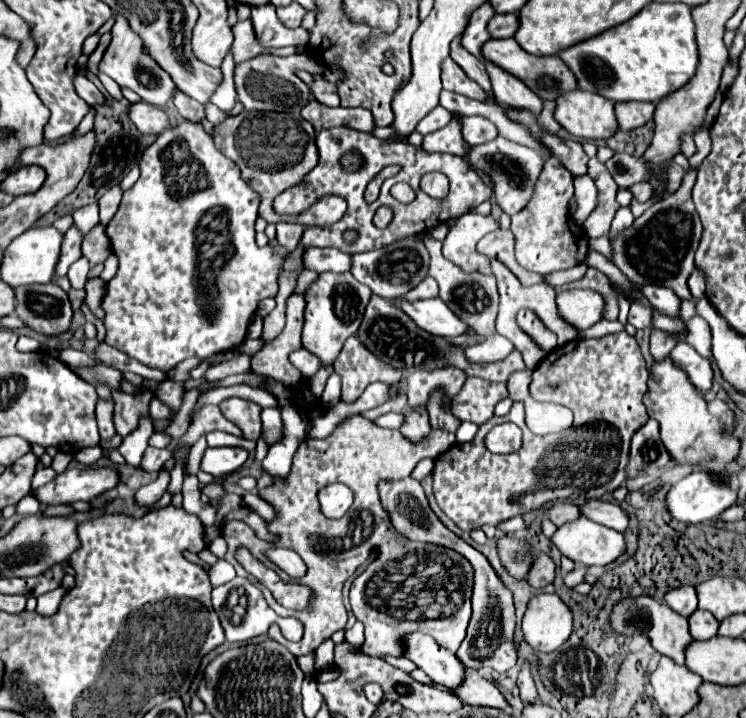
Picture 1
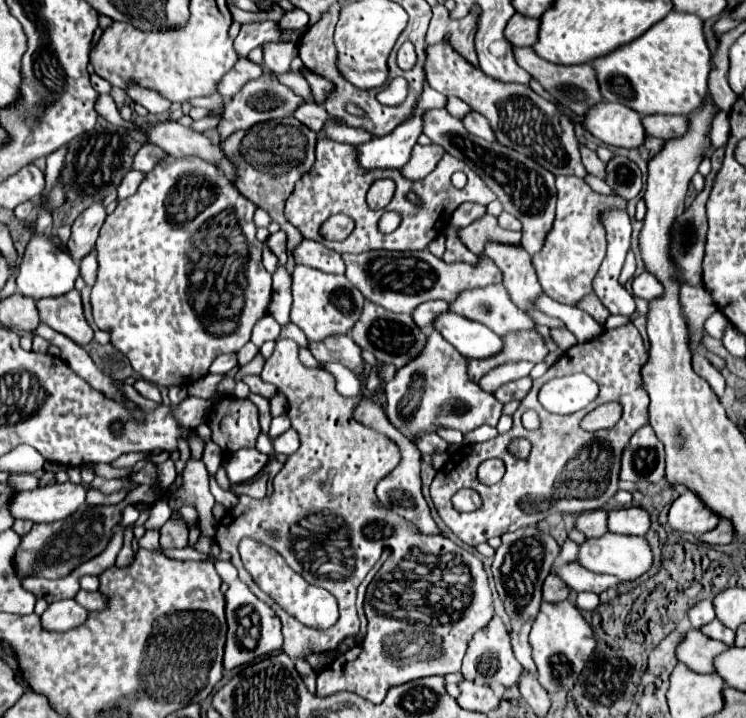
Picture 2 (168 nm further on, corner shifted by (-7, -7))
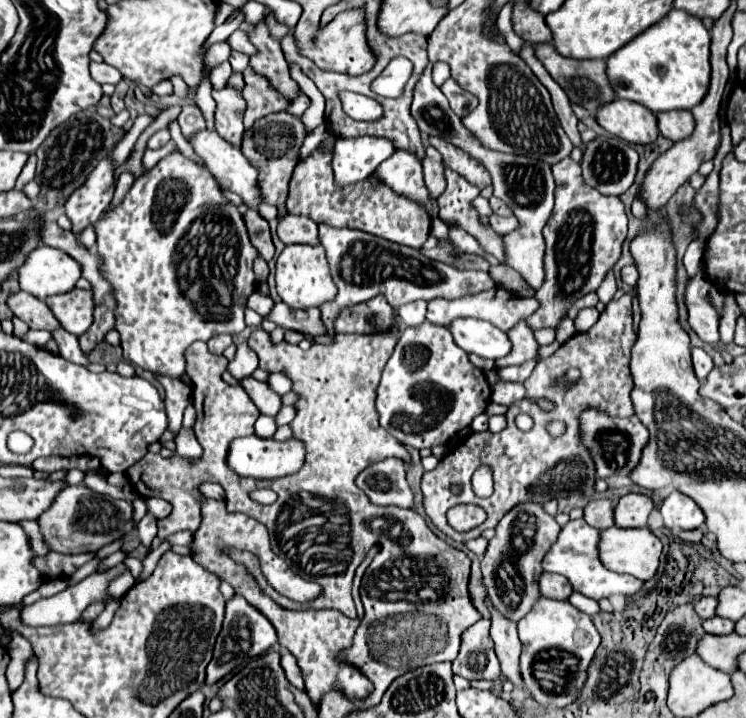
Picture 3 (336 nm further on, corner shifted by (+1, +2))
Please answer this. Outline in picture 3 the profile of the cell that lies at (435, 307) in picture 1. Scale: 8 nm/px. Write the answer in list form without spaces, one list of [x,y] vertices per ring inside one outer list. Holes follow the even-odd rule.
[[[455,318],[449,326],[453,340],[467,354],[477,354],[481,358],[503,358],[511,350],[511,342],[505,332],[493,324],[477,318]]]

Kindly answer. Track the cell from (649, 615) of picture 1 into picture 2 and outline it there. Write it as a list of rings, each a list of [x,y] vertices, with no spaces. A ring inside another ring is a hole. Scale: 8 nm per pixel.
[[[691,629],[687,637],[681,641],[681,647],[677,647],[677,659],[689,665],[697,673],[715,673],[713,661],[717,655],[721,655],[727,649],[729,645],[713,641],[705,637],[701,631]]]

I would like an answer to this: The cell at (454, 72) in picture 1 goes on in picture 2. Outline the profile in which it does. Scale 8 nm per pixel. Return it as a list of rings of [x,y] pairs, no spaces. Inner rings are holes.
[[[441,41],[437,45],[427,47],[425,73],[427,73],[427,83],[435,91],[443,93],[445,97],[455,95],[461,101],[465,101],[473,111],[481,113],[489,121],[495,139],[501,145],[537,161],[553,175],[585,177],[587,171],[581,163],[579,141],[575,137],[573,121],[565,117],[553,103],[539,97],[527,85],[503,83],[499,79],[485,75],[481,67],[475,67],[467,59],[463,59],[449,41]]]

